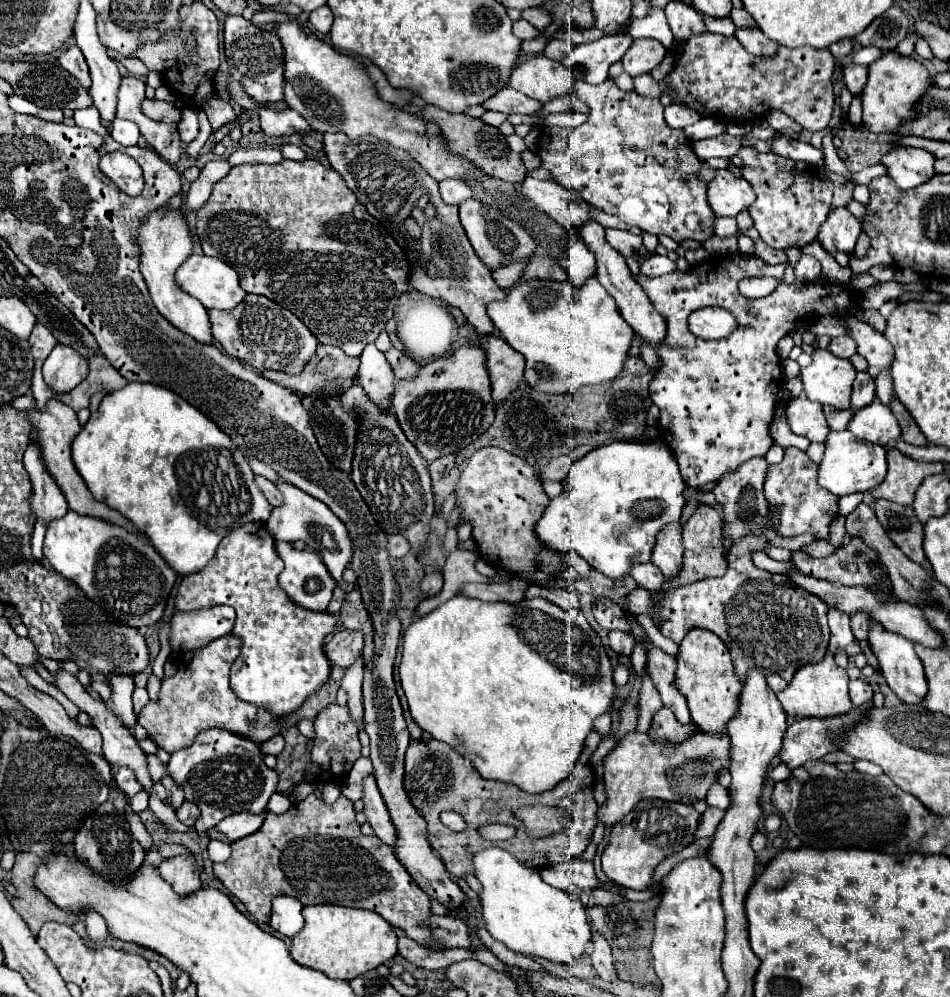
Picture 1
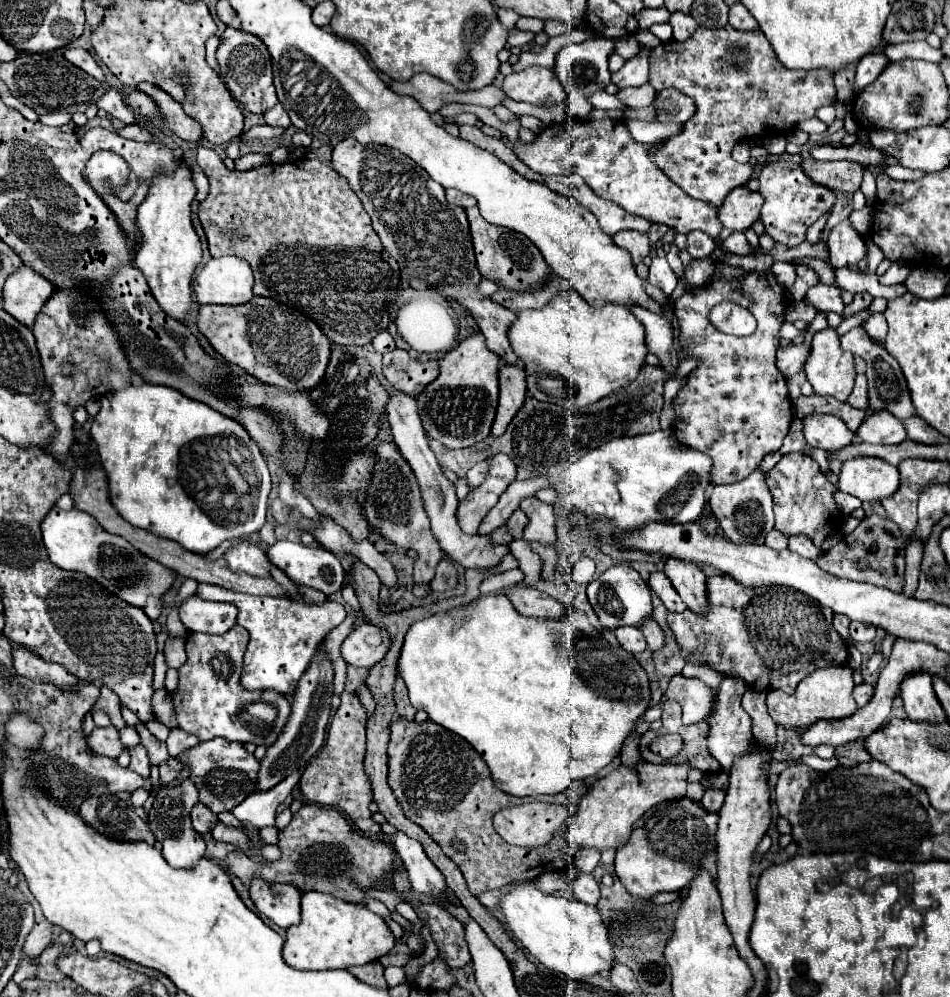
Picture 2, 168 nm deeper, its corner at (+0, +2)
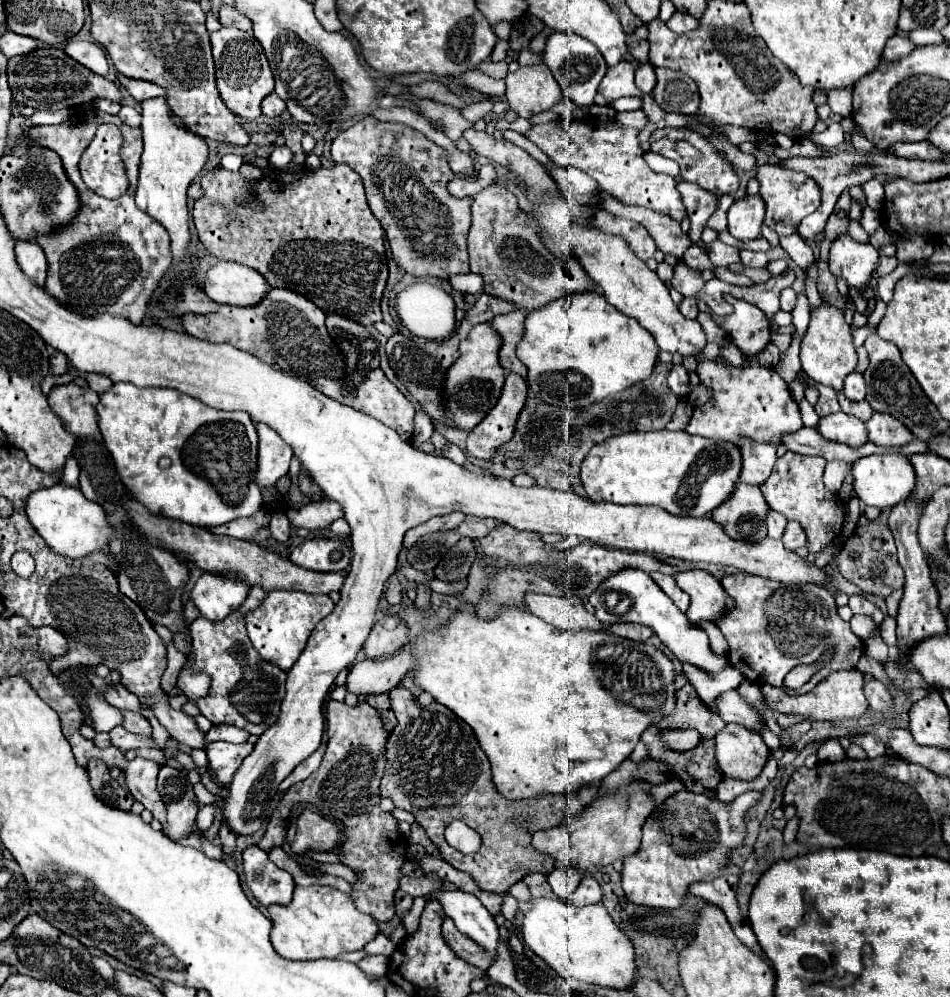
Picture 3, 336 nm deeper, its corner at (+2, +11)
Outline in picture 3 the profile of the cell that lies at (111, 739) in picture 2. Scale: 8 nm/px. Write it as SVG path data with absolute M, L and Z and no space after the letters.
M123 726L113 728L109 732L109 736L111 736L111 742L121 750L133 750L133 748L157 748L157 750L161 750L161 746L155 744L151 734L149 736L137 736L137 734L127 732Z

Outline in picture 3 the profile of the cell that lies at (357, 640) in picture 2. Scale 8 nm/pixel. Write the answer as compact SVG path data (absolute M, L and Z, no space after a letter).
M383 616L371 630L363 650L367 658L381 658L397 652L405 640L409 640L407 634L407 622L397 616Z

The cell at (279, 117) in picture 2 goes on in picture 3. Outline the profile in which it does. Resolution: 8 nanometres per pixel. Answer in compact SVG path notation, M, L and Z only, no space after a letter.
M271 92L271 94L263 100L261 110L263 110L263 114L265 114L265 116L275 118L275 116L279 116L279 114L285 110L285 104L283 104L283 100L281 100L275 92Z

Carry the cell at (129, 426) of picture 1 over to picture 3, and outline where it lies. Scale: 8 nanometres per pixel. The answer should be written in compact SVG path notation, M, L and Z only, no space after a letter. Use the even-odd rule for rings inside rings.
M129 382L113 384L109 392L101 394L95 410L105 446L115 460L121 482L135 500L153 514L175 518L191 526L211 528L241 516L253 516L261 508L261 490L251 474L257 462L257 432L247 412L215 410L173 388L139 388ZM163 456L171 458L169 468L159 468Z

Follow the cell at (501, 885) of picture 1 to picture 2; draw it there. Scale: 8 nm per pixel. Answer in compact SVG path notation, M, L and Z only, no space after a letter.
M533 881L509 883L507 891L499 897L499 907L505 917L503 927L547 969L565 973L575 981L611 969L613 949L597 907L577 899L547 895Z

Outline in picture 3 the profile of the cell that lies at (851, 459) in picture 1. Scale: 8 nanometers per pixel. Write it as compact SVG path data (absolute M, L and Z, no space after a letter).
M901 454L865 456L853 464L853 478L855 478L853 488L855 488L855 494L859 496L859 500L865 506L875 506L879 510L891 510L893 506L905 502L915 486L915 470L911 466L909 458L901 456Z

